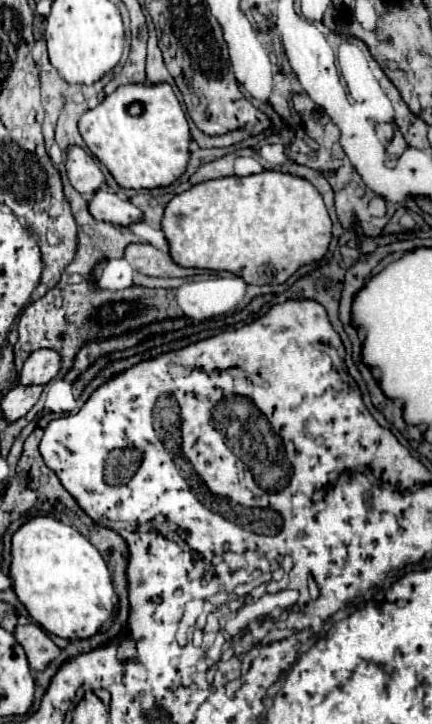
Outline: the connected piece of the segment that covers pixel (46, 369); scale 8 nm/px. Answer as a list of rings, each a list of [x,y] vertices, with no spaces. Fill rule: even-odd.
[[[40,348],[28,356],[24,362],[20,382],[30,384],[48,384],[60,372],[60,354],[50,348]]]

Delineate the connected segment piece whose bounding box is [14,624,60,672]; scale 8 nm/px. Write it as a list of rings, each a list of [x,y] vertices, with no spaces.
[[[38,624],[18,626],[14,636],[24,646],[24,650],[28,654],[30,668],[34,668],[38,672],[46,670],[48,664],[60,654],[60,648],[48,638],[48,634]]]

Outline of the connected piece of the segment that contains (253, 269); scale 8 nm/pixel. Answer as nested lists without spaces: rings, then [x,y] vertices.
[[[264,170],[260,174],[252,174],[252,176],[246,176],[246,178],[226,176],[226,178],[216,178],[216,180],[208,180],[208,182],[192,186],[188,192],[182,192],[182,194],[178,194],[170,200],[170,204],[166,206],[164,220],[162,220],[162,230],[168,238],[170,254],[172,254],[172,258],[176,258],[176,262],[180,262],[180,266],[208,268],[208,270],[228,270],[228,272],[234,272],[234,274],[242,276],[248,284],[284,284],[304,264],[312,264],[312,262],[322,260],[326,256],[328,244],[332,240],[332,220],[326,212],[326,206],[324,206],[324,200],[320,196],[320,192],[304,178],[296,178],[292,174],[274,172],[274,170]]]

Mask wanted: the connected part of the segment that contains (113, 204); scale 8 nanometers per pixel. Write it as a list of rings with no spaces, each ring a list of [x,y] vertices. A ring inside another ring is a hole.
[[[98,190],[92,200],[88,202],[90,214],[96,220],[110,222],[114,226],[130,226],[136,222],[142,222],[144,214],[140,208],[136,208],[130,200],[122,200],[116,194],[104,190]]]

